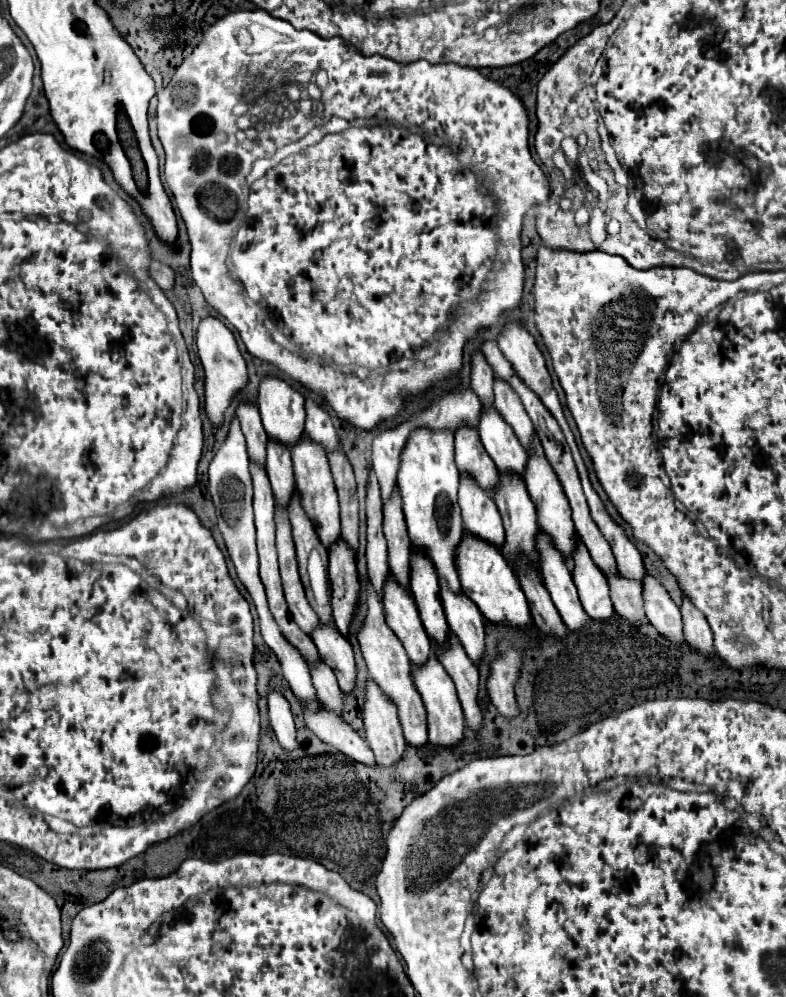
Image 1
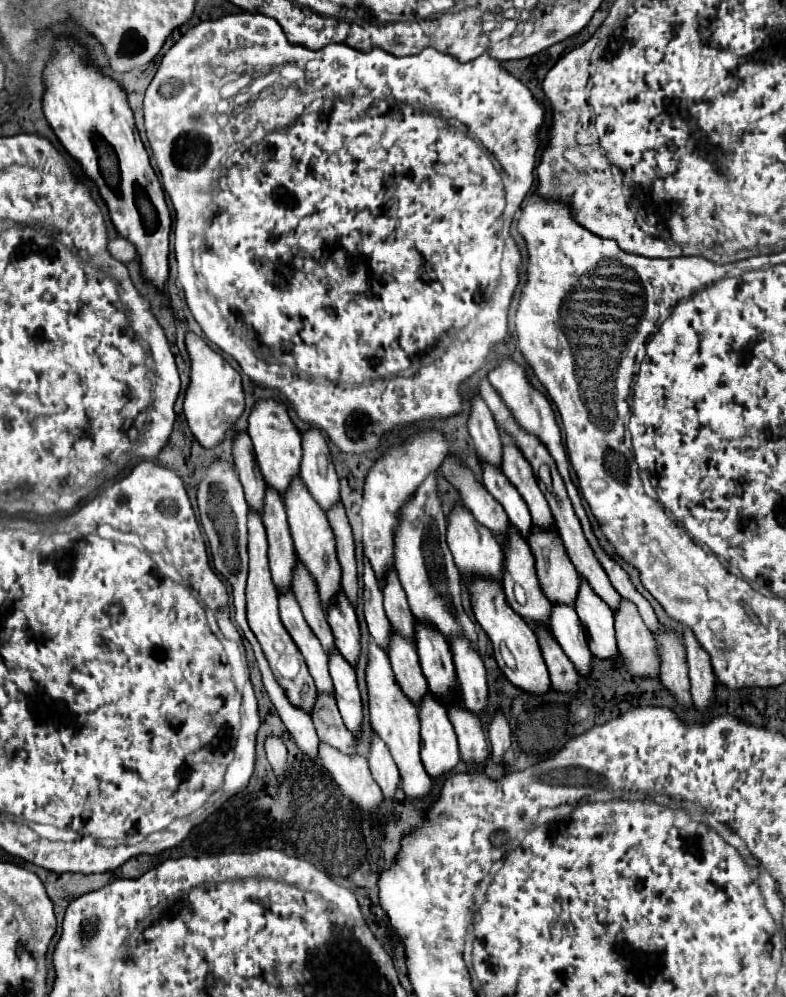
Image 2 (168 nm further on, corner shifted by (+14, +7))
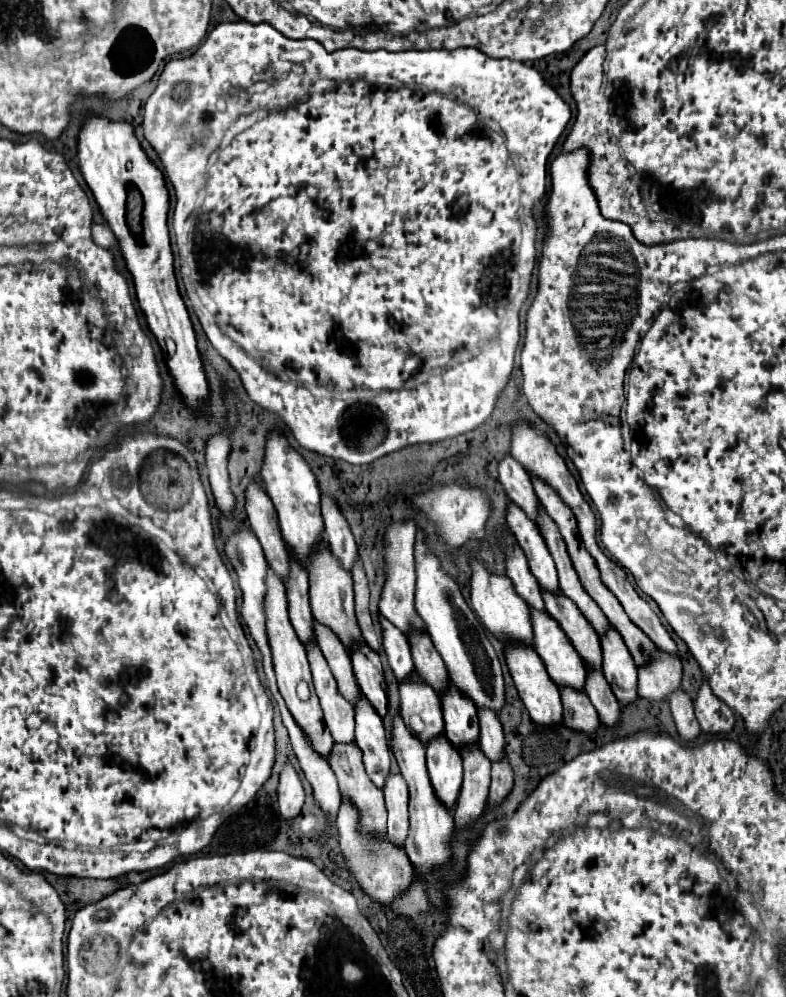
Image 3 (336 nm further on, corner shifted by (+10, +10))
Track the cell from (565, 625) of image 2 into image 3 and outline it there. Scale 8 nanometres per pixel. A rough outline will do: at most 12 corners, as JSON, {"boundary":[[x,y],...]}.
{"boundary":[[598,670],[586,676],[590,702],[606,728],[618,726],[620,704]]}

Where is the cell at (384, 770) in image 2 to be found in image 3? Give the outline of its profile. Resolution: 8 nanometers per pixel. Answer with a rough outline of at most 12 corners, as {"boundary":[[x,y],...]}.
{"boundary":[[390,774],[384,786],[388,838],[402,846],[408,834],[408,784]]}

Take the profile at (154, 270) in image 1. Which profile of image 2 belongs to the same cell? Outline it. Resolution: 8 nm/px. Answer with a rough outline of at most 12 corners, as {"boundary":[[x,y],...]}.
{"boundary":[[112,239],[108,251],[114,259],[130,263],[138,257],[126,239]]}

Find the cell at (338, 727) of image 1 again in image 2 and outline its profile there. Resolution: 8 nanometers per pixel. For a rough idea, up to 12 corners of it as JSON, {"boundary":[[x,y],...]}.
{"boundary":[[318,743],[342,793],[374,817],[384,795],[366,757]]}

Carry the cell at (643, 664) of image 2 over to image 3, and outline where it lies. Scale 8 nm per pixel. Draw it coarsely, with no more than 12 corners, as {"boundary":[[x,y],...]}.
{"boundary":[[658,652],[638,668],[638,694],[666,700],[682,682],[682,664]]}

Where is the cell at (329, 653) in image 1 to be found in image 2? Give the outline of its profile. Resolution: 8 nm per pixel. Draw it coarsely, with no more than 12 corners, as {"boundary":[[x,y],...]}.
{"boundary":[[328,653],[334,695],[344,725],[358,735],[362,703],[354,667]]}

